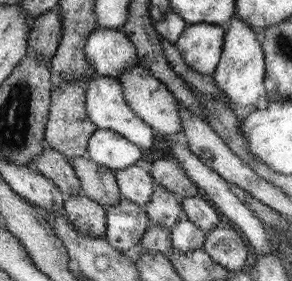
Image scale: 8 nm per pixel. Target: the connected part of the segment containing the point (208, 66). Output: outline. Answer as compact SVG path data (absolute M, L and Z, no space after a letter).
M190 23L175 45L189 67L200 74L211 75L222 54L224 35L220 25Z

